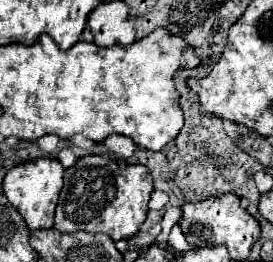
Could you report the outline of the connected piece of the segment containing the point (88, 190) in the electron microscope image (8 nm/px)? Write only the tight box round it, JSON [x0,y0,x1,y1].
[54,156,152,242]

